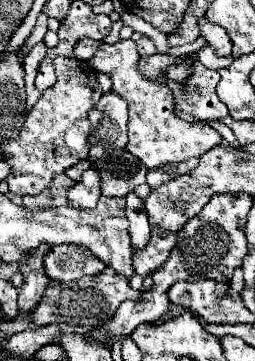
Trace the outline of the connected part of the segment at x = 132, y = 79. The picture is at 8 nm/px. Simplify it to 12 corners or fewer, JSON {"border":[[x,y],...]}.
{"border":[[132,39],[88,61],[128,103],[126,151],[144,165],[202,157],[222,137],[174,115]]}

